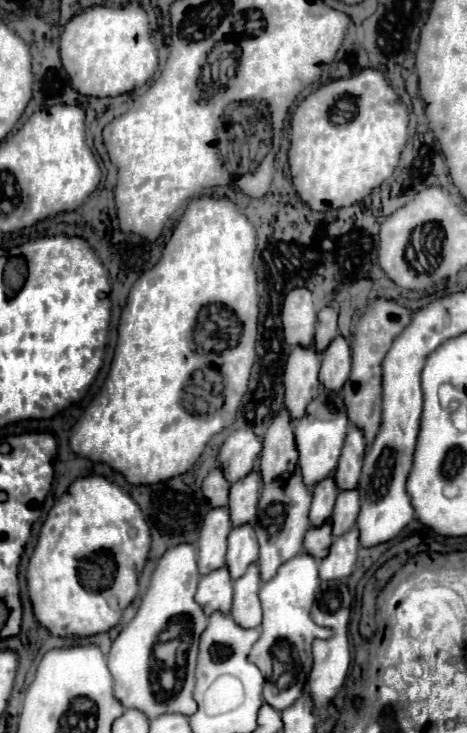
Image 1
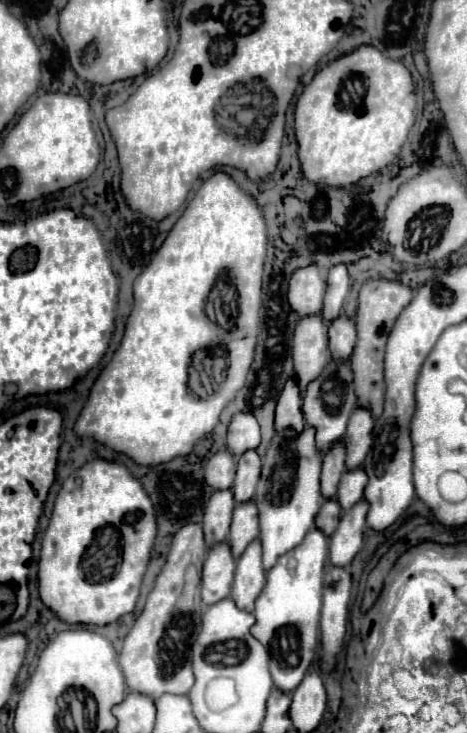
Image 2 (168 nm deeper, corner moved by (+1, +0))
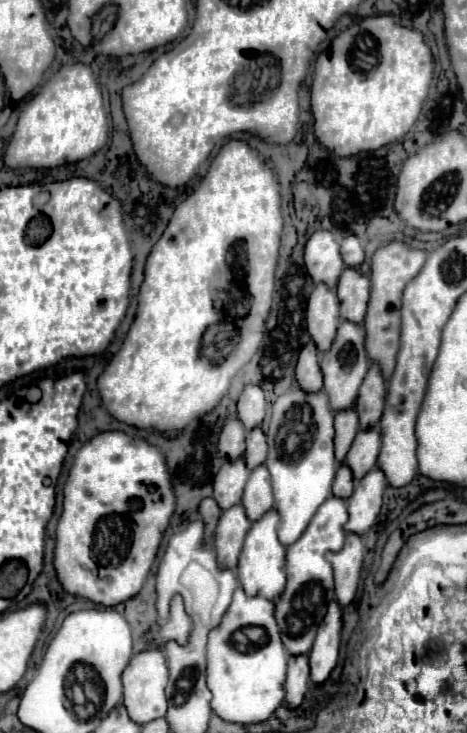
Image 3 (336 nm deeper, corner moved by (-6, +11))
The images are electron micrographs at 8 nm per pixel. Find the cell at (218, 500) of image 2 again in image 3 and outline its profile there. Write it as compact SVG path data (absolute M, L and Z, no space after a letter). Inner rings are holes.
M238 458L236 462L224 462L218 476L214 478L214 500L222 510L238 506L242 500L244 484L250 476L244 460Z

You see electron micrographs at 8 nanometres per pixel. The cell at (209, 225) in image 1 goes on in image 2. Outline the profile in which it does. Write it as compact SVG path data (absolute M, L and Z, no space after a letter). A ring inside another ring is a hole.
M217 171L199 187L195 197L155 253L155 259L151 259L139 279L135 279L135 307L127 319L123 341L109 363L115 367L105 367L99 379L93 383L89 399L75 423L75 433L79 437L89 435L103 445L133 457L141 465L159 465L171 461L173 457L187 455L201 437L211 433L219 421L223 407L245 385L247 371L253 363L265 255L267 225L261 207L227 173ZM223 273L231 277L239 293L239 315L233 327L221 327L219 323L213 323L205 311L209 291ZM217 345L223 345L227 351L225 379L213 393L197 393L193 389L187 389L187 367L191 365L195 351Z

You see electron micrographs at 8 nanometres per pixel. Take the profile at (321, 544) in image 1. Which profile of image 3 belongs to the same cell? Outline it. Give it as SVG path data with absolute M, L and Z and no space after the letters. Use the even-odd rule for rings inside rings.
M340 466L340 470L336 472L336 480L334 480L334 486L332 486L332 494L336 498L350 498L350 494L354 492L354 478L352 478L352 472L348 466Z

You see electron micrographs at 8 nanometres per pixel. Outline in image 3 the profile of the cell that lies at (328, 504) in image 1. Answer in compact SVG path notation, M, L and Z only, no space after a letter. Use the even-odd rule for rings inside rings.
M342 410L334 414L334 430L336 430L336 460L338 464L344 464L344 458L354 442L354 436L358 434L358 414L354 410Z

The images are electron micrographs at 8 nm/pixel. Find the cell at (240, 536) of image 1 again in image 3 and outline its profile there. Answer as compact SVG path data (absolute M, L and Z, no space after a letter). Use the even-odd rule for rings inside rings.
M266 466L254 468L250 472L250 478L244 488L242 506L246 508L246 518L250 522L260 520L266 512L272 510L272 488L270 488L270 474L266 472Z

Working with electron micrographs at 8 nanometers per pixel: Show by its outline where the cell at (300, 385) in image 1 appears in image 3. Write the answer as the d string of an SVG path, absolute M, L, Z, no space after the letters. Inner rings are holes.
M316 284L306 306L306 328L318 352L328 352L338 332L340 312L336 290L326 284Z

